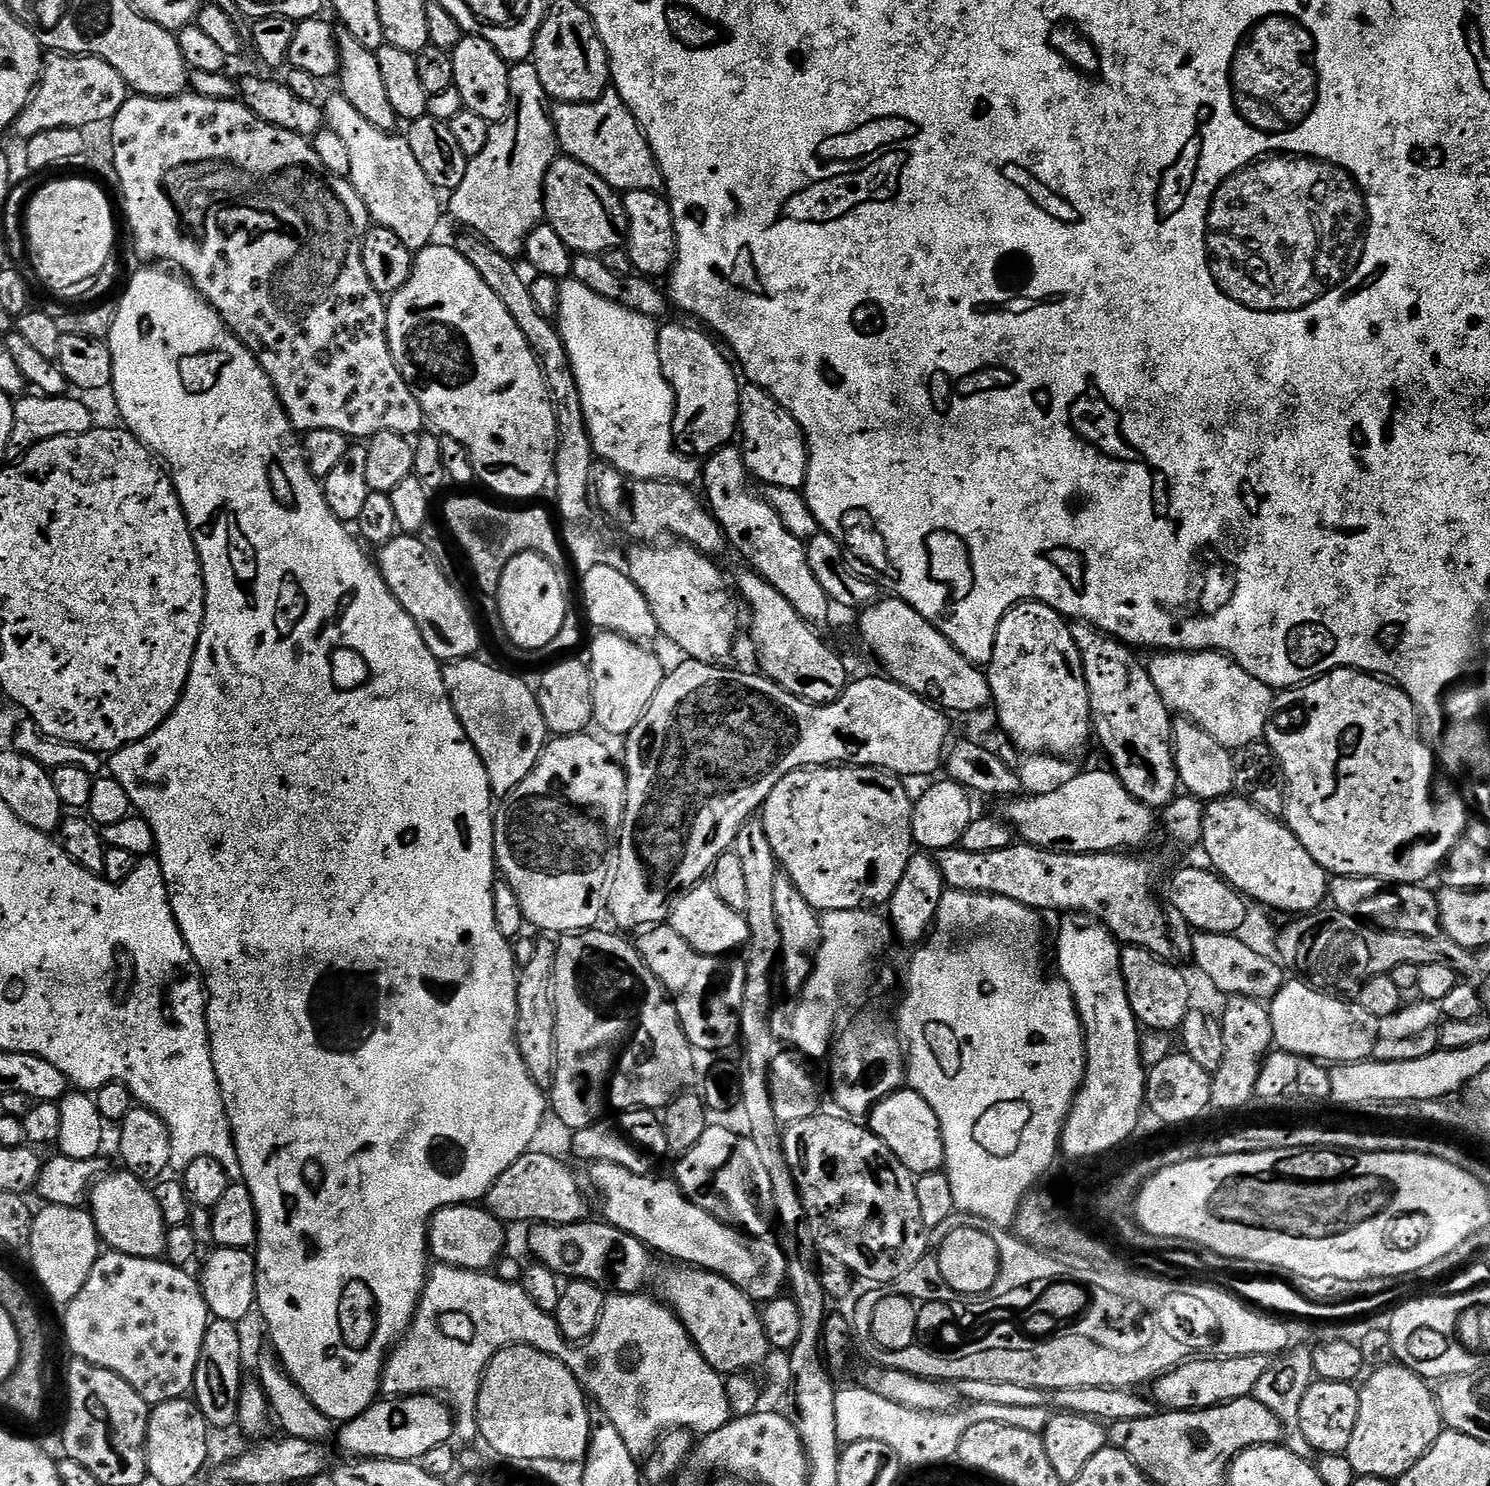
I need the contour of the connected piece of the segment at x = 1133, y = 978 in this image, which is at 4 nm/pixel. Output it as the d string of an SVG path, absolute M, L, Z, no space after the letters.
M1131 946L1121 951L1120 961L1122 978L1126 982L1126 994L1130 998L1130 1006L1134 1010L1137 1021L1145 1029L1152 1028L1148 1030L1175 1033L1191 1009L1189 988L1185 985L1185 979L1182 978L1181 969L1175 967L1175 963L1150 954L1150 950Z

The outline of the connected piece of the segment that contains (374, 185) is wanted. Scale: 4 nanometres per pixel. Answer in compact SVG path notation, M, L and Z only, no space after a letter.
M335 94L328 101L323 101L322 111L327 127L332 128L334 134L342 137L342 143L350 153L350 174L347 179L352 181L358 198L362 198L371 223L386 230L394 230L394 234L398 234L398 238L402 238L402 242L406 242L406 246L414 254L433 243L437 239L436 227L440 224L440 208L442 212L441 193L432 185L430 178L426 178L422 166L418 166L407 139L403 135L398 136L395 131L378 129L366 118L362 118L341 94Z

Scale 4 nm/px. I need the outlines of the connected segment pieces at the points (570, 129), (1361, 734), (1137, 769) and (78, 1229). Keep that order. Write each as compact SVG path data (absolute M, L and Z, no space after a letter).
M614 90L602 94L594 102L581 104L557 103L551 109L552 124L556 127L556 142L563 155L582 162L598 178L623 194L630 190L660 192L664 188L664 176L654 158L652 148L644 136L634 114L622 102Z
M1336 672L1336 676L1320 680L1320 684L1304 688L1304 692L1292 692L1292 696L1284 696L1284 700L1274 700L1274 704L1264 735L1284 771L1286 799L1283 819L1298 842L1302 842L1302 846L1310 850L1310 858L1314 858L1314 862L1321 864L1332 876L1373 876L1393 884L1424 884L1427 876L1435 877L1452 847L1467 833L1470 813L1463 798L1443 780L1445 777L1436 776L1438 757L1429 741L1416 740L1416 720L1412 720L1412 704L1408 704L1408 700L1404 700L1400 692L1392 692L1392 688L1384 688L1384 684L1376 684L1373 680L1364 680L1364 676L1356 676L1353 672Z
M1076 622L1071 625L1072 637L1082 654L1082 666L1086 674L1086 686L1090 690L1090 710L1092 711L1092 731L1095 739L1100 739L1106 755L1112 759L1111 771L1130 790L1134 798L1153 810L1163 809L1164 805L1175 800L1180 788L1180 775L1176 769L1176 754L1172 750L1173 713L1162 702L1154 682L1150 678L1145 661L1139 660L1137 653L1123 640L1107 636L1093 624Z
M53 1204L41 1207L41 1209L41 1212L37 1211L32 1218L32 1239L30 1241L32 1268L36 1271L41 1286L48 1291L49 1298L57 1300L60 1306L66 1306L75 1298L78 1290L86 1286L86 1278L90 1278L90 1270L94 1270L94 1262L102 1254L102 1241L100 1235L96 1233L96 1224L92 1220L91 1211Z

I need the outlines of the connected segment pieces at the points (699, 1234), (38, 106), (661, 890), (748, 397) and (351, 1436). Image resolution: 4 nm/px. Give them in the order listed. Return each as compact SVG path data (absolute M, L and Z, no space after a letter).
M589 1163L588 1180L600 1199L600 1212L605 1221L638 1238L661 1257L669 1256L684 1266L717 1272L738 1286L757 1302L775 1300L785 1291L788 1281L788 1259L772 1238L757 1238L741 1229L723 1224L714 1214L702 1210L678 1185L675 1179L659 1180L659 1175L634 1174L617 1164Z
M49 51L42 60L39 85L22 114L18 114L14 132L27 142L34 134L42 134L42 130L88 130L91 124L107 125L122 110L129 95L128 83L110 62L97 56L69 56L67 52Z
M685 659L676 669L665 675L662 686L658 686L658 694L650 702L646 714L642 714L642 722L630 730L624 744L624 760L622 767L628 776L626 782L626 806L624 807L624 821L620 827L620 842L614 853L614 867L608 881L606 893L606 912L617 924L615 927L636 928L644 930L649 926L665 923L670 911L670 905L674 897L683 892L685 888L693 888L701 883L711 873L713 866L723 852L729 851L735 845L738 838L738 830L747 820L753 819L763 809L766 798L786 774L790 774L799 768L810 768L813 766L844 766L851 762L856 766L871 766L883 768L886 772L895 772L901 778L908 776L928 776L936 767L941 767L949 747L948 720L941 709L935 704L924 700L918 694L903 688L901 684L895 684L893 680L880 676L864 676L861 680L853 679L843 694L833 704L811 704L805 700L798 699L790 694L782 686L778 686L763 674L752 672L735 672L732 666L721 666L719 664L707 664L697 660Z
M745 383L740 389L738 446L744 454L744 465L757 481L761 480L761 485L803 489L808 473L808 443L802 426L798 426L790 410L786 410L767 390L758 387L757 384Z
M435 1394L401 1396L399 1398L380 1398L352 1420L343 1421L335 1433L334 1441L345 1452L345 1457L357 1460L411 1460L419 1462L430 1450L443 1448L453 1439L456 1422L452 1409L441 1397Z

